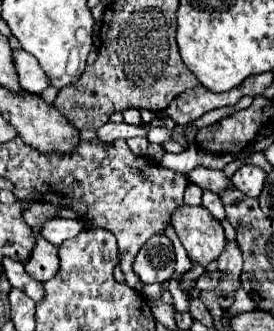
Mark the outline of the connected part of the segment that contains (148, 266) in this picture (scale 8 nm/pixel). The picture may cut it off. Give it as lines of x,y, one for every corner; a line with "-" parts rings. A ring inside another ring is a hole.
164,234
152,236
138,252
134,262
134,272
142,282
166,282
174,274
176,254
172,240

